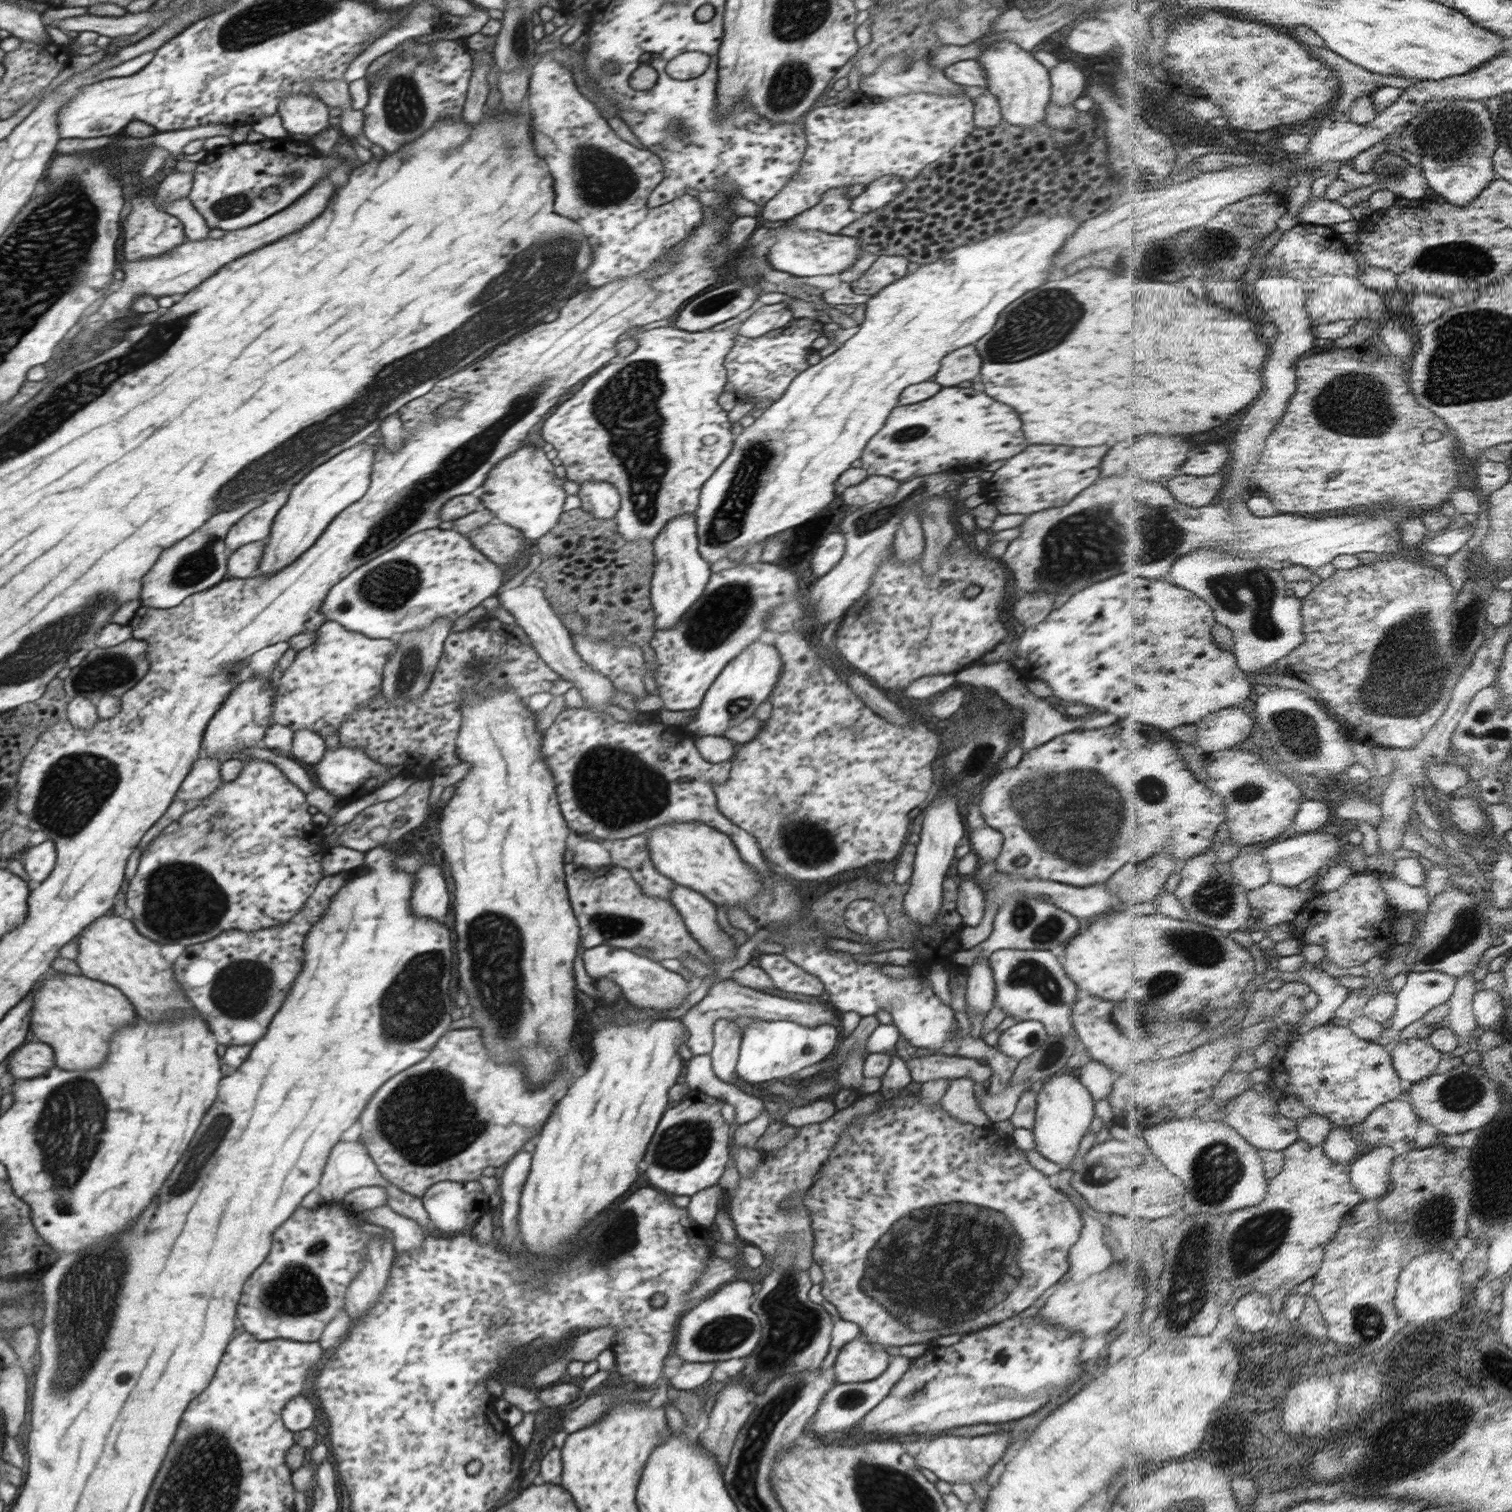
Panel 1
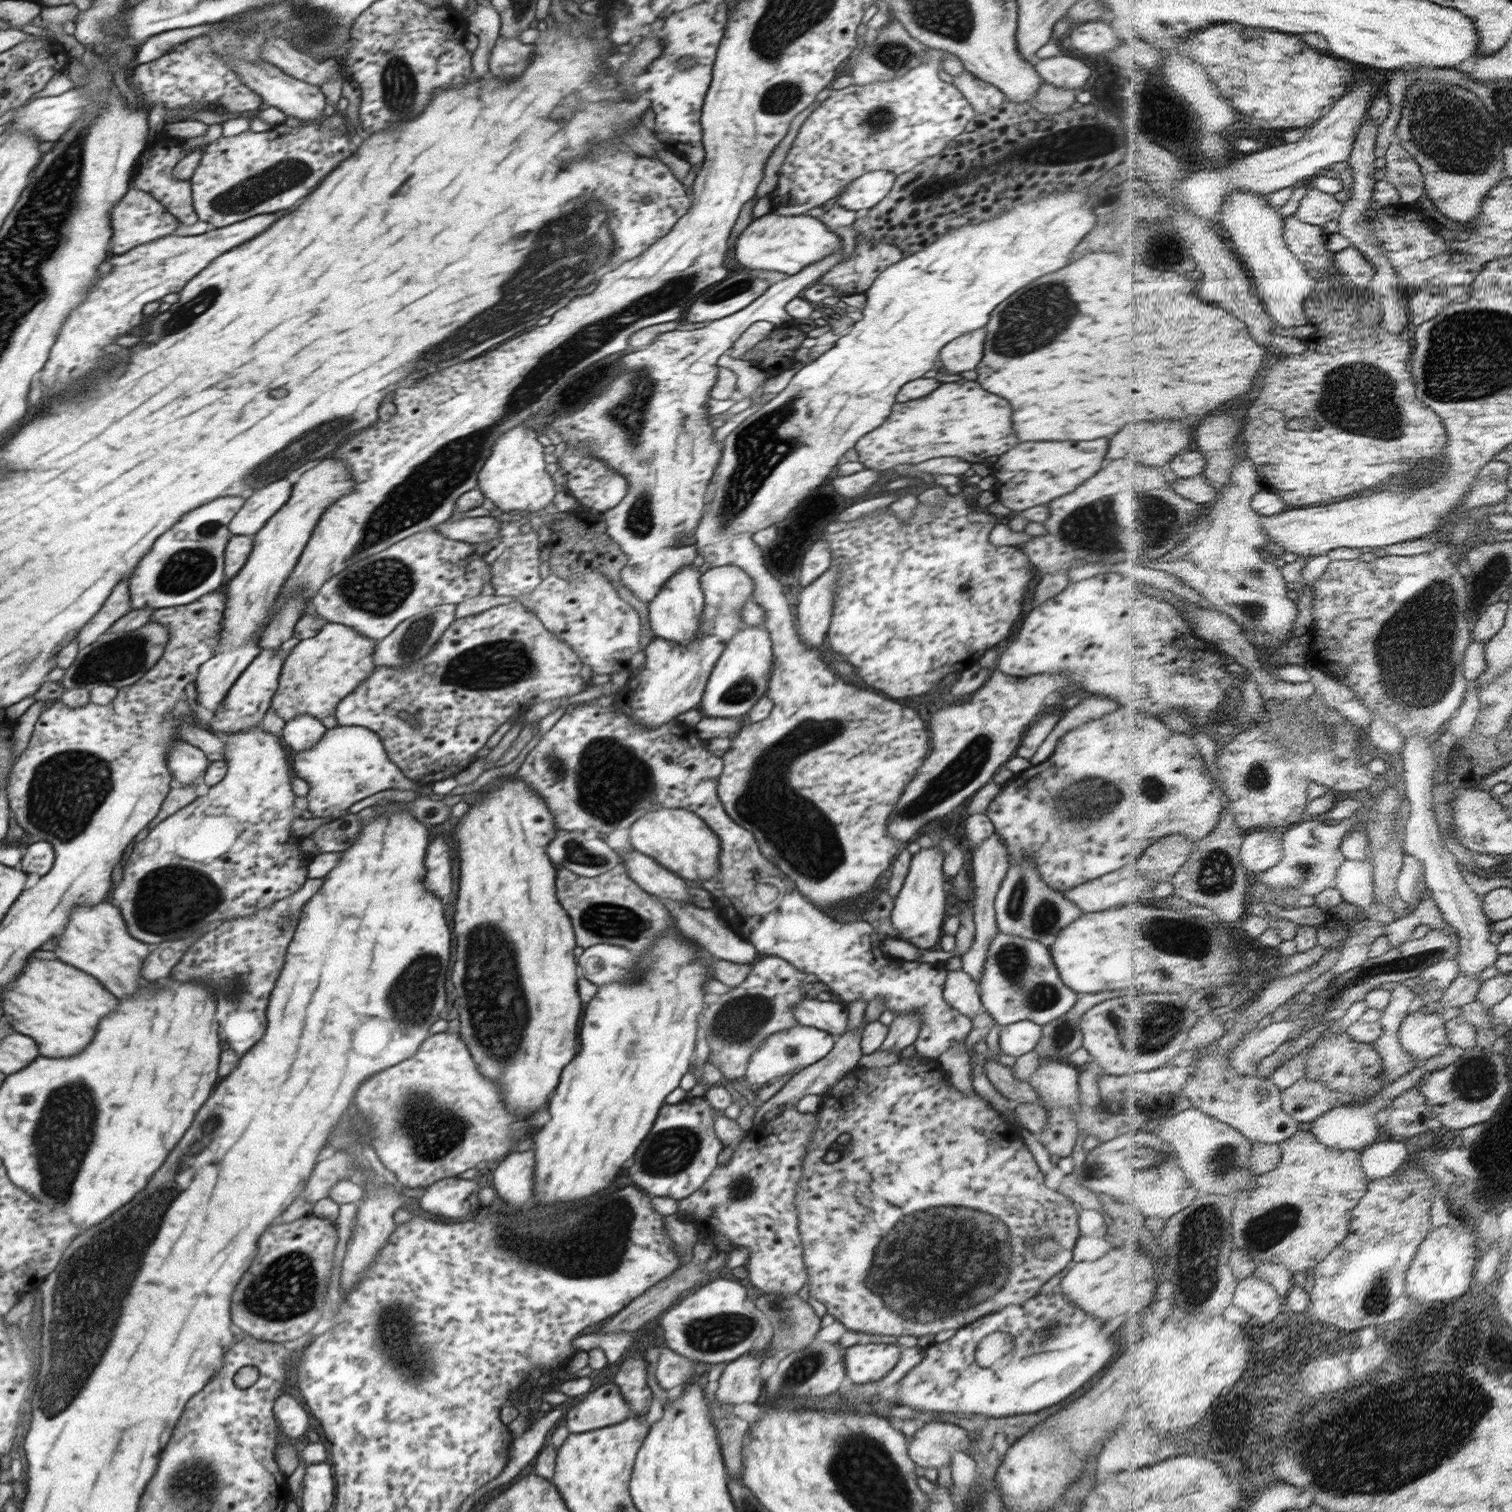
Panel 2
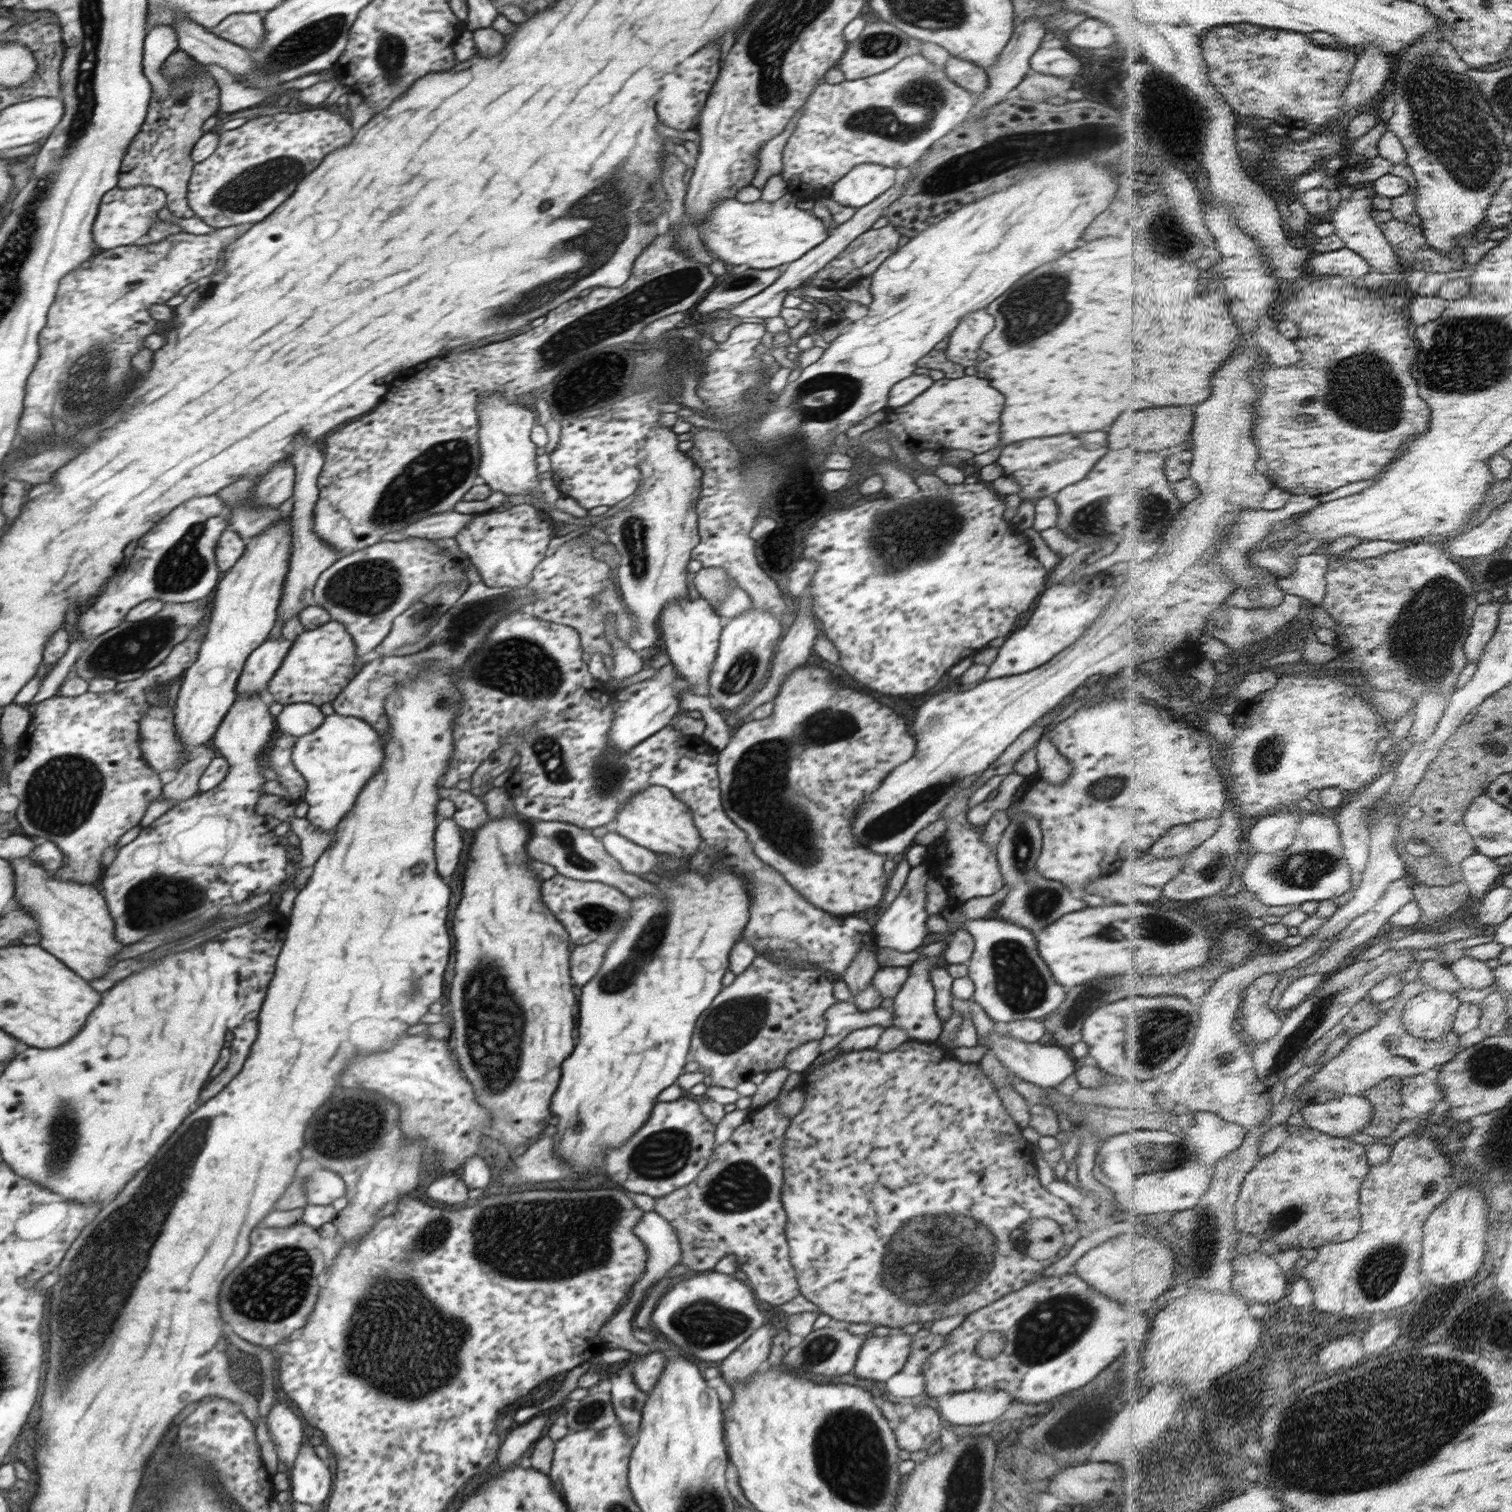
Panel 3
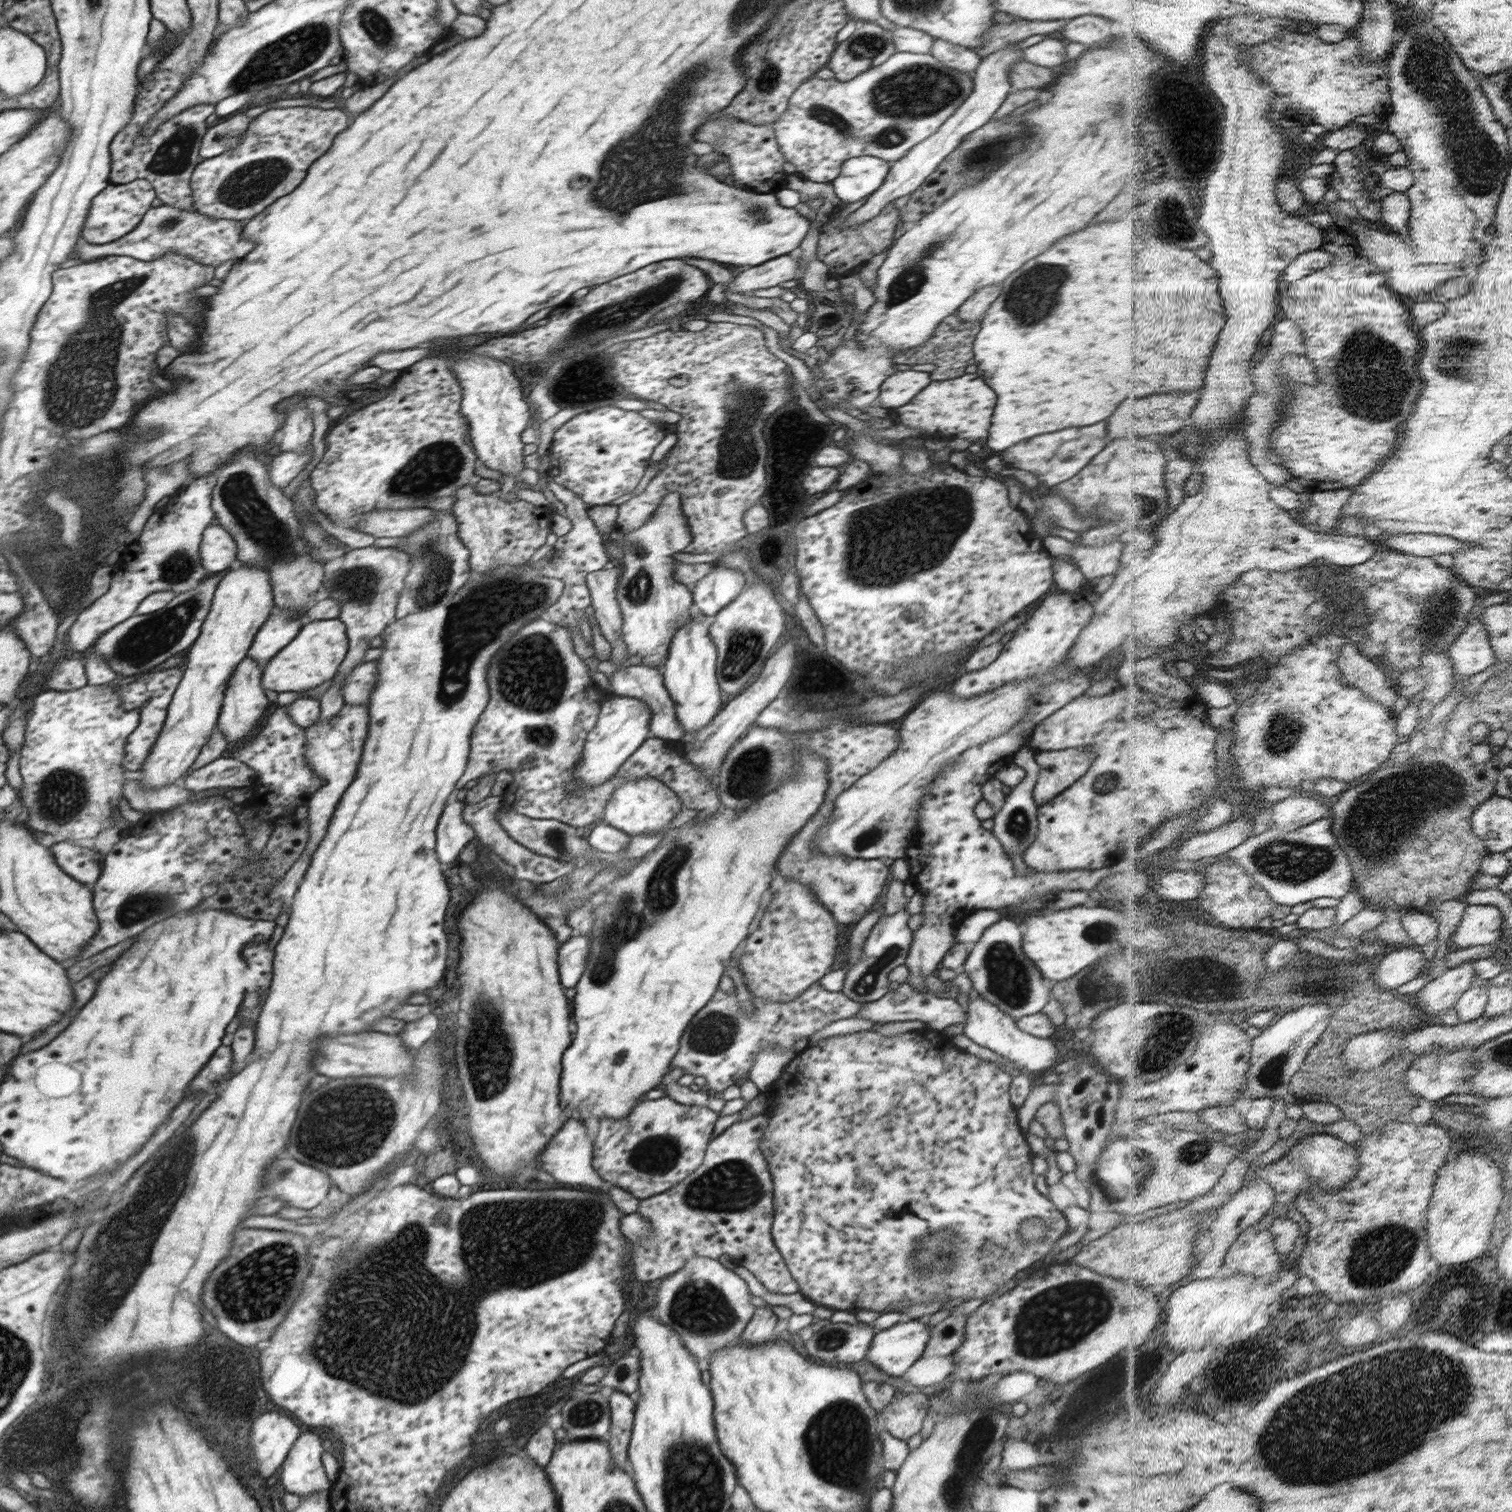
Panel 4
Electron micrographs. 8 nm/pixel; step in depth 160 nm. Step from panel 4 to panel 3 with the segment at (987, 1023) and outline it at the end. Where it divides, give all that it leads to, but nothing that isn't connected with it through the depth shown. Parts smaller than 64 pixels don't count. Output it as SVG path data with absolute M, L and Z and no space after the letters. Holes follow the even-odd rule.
M996 1023L995 1031L988 1037L988 1043L984 1046L990 1048L999 1062L1007 1068L1008 1073L1015 1074L1018 1078L1044 1089L1056 1089L1073 1074L1074 1059L1070 1059L1062 1047L1051 1042L1049 1044L1040 1044L1039 1041L1026 1043L1009 1038L1003 1034L1003 1025L1005 1024Z

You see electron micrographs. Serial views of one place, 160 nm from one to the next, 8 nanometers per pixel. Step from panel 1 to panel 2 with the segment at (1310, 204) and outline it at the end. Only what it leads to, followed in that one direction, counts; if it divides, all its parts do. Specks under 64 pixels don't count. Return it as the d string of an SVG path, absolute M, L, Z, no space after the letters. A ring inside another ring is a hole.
M1315 187L1307 192L1296 212L1308 224L1324 226L1330 220L1340 220L1345 211L1345 203L1333 194Z

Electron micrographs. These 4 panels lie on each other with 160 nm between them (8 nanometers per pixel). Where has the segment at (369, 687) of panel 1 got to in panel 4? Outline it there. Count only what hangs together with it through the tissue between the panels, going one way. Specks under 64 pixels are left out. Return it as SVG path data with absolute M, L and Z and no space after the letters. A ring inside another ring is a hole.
M338 618L307 620L294 640L263 667L261 685L274 692L307 692L333 680L349 649L345 624Z

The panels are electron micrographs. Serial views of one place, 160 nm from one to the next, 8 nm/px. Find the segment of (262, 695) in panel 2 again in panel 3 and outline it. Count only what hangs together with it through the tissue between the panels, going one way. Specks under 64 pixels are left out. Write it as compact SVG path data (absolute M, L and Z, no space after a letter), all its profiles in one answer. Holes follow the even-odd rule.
M283 636L278 639L268 637L264 644L251 652L235 688L237 697L243 694L260 694L262 690L266 690L292 643L292 640L286 640Z

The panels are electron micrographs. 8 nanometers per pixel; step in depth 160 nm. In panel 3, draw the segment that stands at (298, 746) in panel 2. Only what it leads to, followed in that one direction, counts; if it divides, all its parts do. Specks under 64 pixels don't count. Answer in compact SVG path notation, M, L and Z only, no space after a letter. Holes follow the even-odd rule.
M296 702L283 706L277 716L278 728L283 734L299 739L314 732L324 722L325 715L320 707L310 702Z

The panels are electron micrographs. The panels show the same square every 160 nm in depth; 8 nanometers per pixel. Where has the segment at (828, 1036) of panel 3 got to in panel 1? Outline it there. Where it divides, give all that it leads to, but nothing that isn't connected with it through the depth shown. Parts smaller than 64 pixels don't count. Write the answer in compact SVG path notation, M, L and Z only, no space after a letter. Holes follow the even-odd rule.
M729 978L715 980L702 1001L693 1006L690 1012L681 1018L681 1023L688 1031L688 1037L684 1043L695 1056L706 1054L709 1052L710 1041L713 1038L713 1023L720 1019L737 1018L737 1016L761 1018L763 1021L794 1021L807 1027L817 1027L825 1024L838 1025L840 1021L840 1013L824 999L812 1004L800 1002L742 986Z

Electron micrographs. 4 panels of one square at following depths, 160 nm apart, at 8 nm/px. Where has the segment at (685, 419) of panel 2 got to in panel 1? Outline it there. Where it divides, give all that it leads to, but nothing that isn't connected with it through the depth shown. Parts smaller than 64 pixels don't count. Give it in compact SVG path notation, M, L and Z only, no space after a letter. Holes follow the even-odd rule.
M636 327L627 332L630 339L638 343L636 350L626 357L616 357L586 380L586 386L582 386L570 402L566 400L553 415L546 416L541 431L542 438L552 444L557 458L562 461L564 477L577 483L587 480L609 482L618 489L621 505L614 523L624 539L653 541L671 518L696 512L703 484L734 447L737 427L728 419L728 411L720 407L718 398L727 383L724 360L734 347L739 332L729 331L729 328L720 332L708 329L706 332L686 332L670 327L653 330Z

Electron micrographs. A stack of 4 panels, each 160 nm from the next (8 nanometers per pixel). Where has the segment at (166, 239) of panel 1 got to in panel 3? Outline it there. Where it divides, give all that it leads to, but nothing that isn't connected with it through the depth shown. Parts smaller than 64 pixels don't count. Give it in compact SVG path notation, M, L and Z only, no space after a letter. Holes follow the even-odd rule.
M135 186L134 188L113 188L107 192L99 204L99 211L94 222L94 240L98 250L112 250L120 246L137 244L146 236L158 219L158 211L167 206L167 196L163 190L153 186Z

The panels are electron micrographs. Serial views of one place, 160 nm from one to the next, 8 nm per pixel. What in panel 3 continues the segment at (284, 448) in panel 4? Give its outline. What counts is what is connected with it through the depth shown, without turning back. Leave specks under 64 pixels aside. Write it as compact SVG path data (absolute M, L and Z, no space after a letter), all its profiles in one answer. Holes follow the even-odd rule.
M304 435L296 436L292 446L294 446L294 450L289 460L291 463L294 462L295 468L295 483L293 486L295 501L291 512L293 551L291 552L289 571L285 577L286 583L283 584L283 595L277 608L277 619L282 622L283 626L287 620L313 604L313 590L318 578L331 564L342 557L337 550L334 550L334 546L326 544L313 529L313 512L319 497L317 480L325 461L322 451L323 446L318 448L316 443L310 443Z

